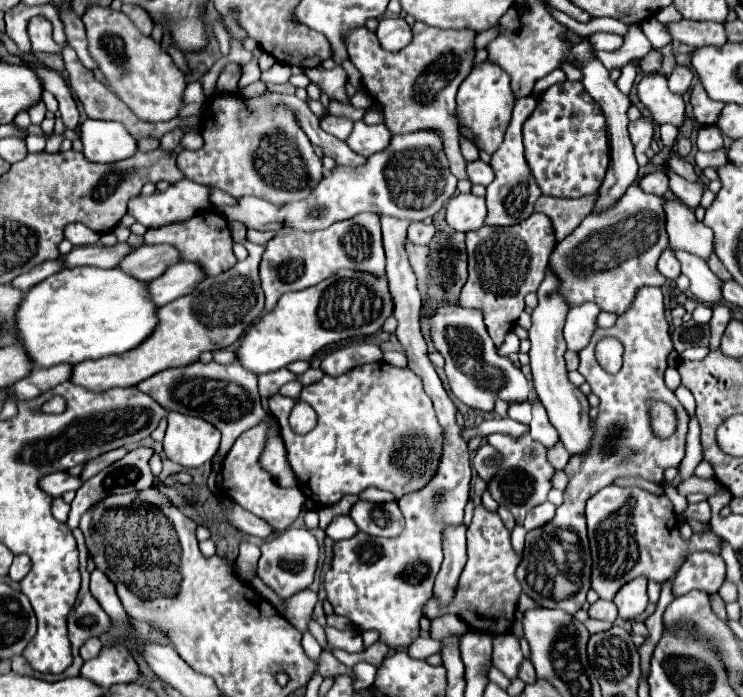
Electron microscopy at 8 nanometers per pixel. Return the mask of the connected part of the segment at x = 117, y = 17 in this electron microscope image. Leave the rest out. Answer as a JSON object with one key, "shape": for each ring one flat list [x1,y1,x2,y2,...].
{"shape":[[99,6,89,8,83,16,83,22,85,22,85,30,87,30,91,58,97,62,99,70,103,72,107,86,127,104,127,108,139,120,145,120,145,122,169,122,169,120,177,118,179,110,185,106,183,92,185,92,187,82,185,82,183,72,175,66,173,58,167,52,163,52,155,40,143,36,123,12,115,12,111,8,99,8]]}

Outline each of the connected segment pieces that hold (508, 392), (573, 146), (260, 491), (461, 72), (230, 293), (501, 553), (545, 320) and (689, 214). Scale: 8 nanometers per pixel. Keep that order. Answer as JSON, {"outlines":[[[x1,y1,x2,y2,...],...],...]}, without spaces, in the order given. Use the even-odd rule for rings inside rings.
{"outlines":[[[407,240,405,244,407,256,411,260,411,268,417,276,417,288,423,298,423,322,431,328,431,340,435,350,447,360,445,362,445,374,449,378,453,394,467,406,493,412,495,400,527,400,529,398,529,382,523,376,523,372,505,356,497,354,497,348,487,332,487,326,483,324,483,312,475,308,463,308,459,304,439,304,437,308,429,308,427,300,427,280,431,280,429,274,429,248,417,246]],[[561,82,547,88,535,112,523,124,525,160,539,188,547,196,581,198,595,194,609,164,609,140,605,116,599,104,587,96,581,82]],[[263,424,243,432,235,440,233,448,229,450,229,454,223,460,221,492,225,496,229,496,235,504,239,504,241,508,249,510,251,514,255,514,261,520,265,520,267,524,271,524,271,528,275,532,283,532,295,522,295,518,299,516,307,498,303,496,303,492,299,488,281,488,277,482,271,480,271,476,265,470,261,470,257,466,263,444,265,444,265,426]],[[415,22,413,40,401,52,381,48,377,36,367,28,357,28,347,36,349,60,363,76,367,92,383,104,385,124,393,134,407,134,419,128,437,128,443,132,449,168,459,180,469,180,467,160,459,150,459,132,455,124,455,94,459,84,469,76,475,58,475,32,441,30]],[[231,222,229,226,233,232,233,240,241,242,249,250,249,256,243,262,237,262,231,270,219,276,205,278,191,294,161,306,157,310,159,322,155,330,137,348,113,356,113,360,105,356,99,360,85,360,73,366,71,382,91,392,103,392,109,388,129,388,129,386,137,386,141,380,165,368,191,364,205,350,213,352,237,342,245,332,245,328,251,326,257,320,257,316,263,314,263,290,257,276,257,268,265,246,247,242,243,224]],[[481,504,475,508,473,522,467,528,467,564,459,578,459,586,455,590,455,598,449,606,439,608,435,600,425,604,425,616,437,618,443,614,457,614,461,616,471,630,489,632,489,634,503,634,509,632,515,604,521,594,521,586,515,578,515,568,519,566,519,556,511,548,509,530,503,526,497,512,487,512]],[[547,270,537,290,539,304,533,310,533,326,529,330,529,338,531,338,529,358,531,358,535,390,539,394,541,404,547,410,551,424,559,432,561,444,567,448,571,456,583,456,591,448,591,436,595,436,595,420,589,416,591,406,587,402,587,396,577,386,573,386,567,378,567,368,563,360,563,354,567,350,567,346,563,344,563,324,565,324,569,306,567,306,567,298,563,298,563,292,559,290,557,284,559,284,559,278,555,276,555,272]],[[665,202,665,214,667,214,667,234,669,234,669,246,673,250,685,250,691,252,703,260,715,252,713,248,713,232,703,222,699,222,691,208,687,208,683,202]]]}

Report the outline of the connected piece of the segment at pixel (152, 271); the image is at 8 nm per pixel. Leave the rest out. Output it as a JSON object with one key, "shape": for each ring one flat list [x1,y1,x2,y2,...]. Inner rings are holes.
{"shape":[[159,244,159,246,139,246,135,252,127,254,119,268,125,270,129,276,135,276,137,280,149,282,157,276,161,276,169,266,179,262,179,254,173,246]]}

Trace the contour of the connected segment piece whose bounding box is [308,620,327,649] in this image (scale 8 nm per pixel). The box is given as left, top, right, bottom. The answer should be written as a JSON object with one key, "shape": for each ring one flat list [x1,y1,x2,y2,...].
{"shape":[[311,620,308,629,314,638,319,642,320,646,324,649,327,645,327,638,324,628,315,620]]}

